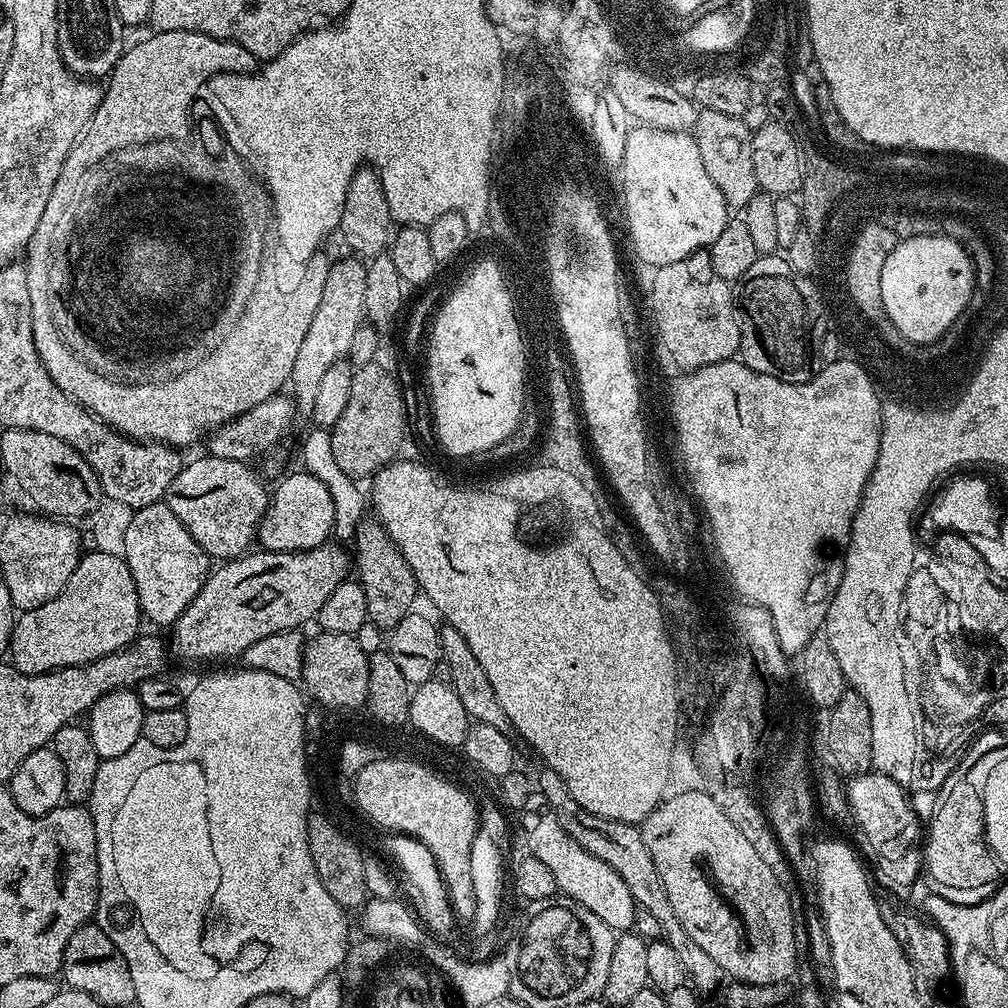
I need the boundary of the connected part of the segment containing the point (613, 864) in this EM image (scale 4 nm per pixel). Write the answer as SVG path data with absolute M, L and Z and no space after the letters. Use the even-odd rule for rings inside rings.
M544 766L541 769L539 795L546 798L548 807L558 818L562 830L566 830L566 834L574 838L574 842L578 842L582 850L594 854L594 858L602 858L602 862L606 862L606 866L615 870L622 878L622 882L630 886L630 894L636 899L637 905L650 914L654 914L654 918L658 918L663 939L667 940L670 946L674 946L674 950L678 950L678 958L682 958L684 974L690 981L691 987L700 994L712 992L716 987L719 989L726 980L722 966L718 966L718 962L714 962L714 958L710 958L710 954L706 954L706 950L702 950L702 946L698 946L698 942L694 942L694 938L690 938L678 922L674 914L674 906L670 906L666 898L662 878L658 878L654 858L646 842L642 842L639 827L610 818L598 818L598 814L590 814L590 810L574 802L574 794L566 790L562 778L553 768Z

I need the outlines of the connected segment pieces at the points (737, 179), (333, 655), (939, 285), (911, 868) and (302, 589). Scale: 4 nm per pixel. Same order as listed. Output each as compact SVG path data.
M704 108L696 120L694 139L698 154L702 154L702 166L706 166L706 174L714 178L714 186L722 190L722 198L729 209L743 210L750 198L758 195L754 158L749 153L748 133L743 119L739 116L718 116L715 111Z
M321 631L304 645L303 687L317 705L330 709L334 704L359 704L363 699L369 670L365 661L369 655L364 653L353 634L334 634Z
M908 237L901 240L893 248L888 248L886 252L886 263L882 265L882 306L886 313L886 319L894 324L900 333L914 345L929 346L938 341L939 338L946 335L951 325L955 322L959 315L962 314L968 298L969 287L969 270L968 260L962 258L962 253L957 244L953 244L952 240L927 240L925 237Z
M875 770L853 776L846 784L849 813L853 817L856 815L854 824L857 829L866 828L864 838L873 848L874 857L880 857L889 863L893 883L907 883L912 886L917 883L918 874L921 875L922 856L919 851L916 853L912 849L916 844L916 812L904 792L907 792L905 785L894 782L894 778Z
M329 542L305 552L256 550L221 563L176 619L177 654L184 660L240 658L254 642L262 642L270 634L291 632L307 620L315 621L322 602L350 576L349 553L339 547L343 548L339 543Z

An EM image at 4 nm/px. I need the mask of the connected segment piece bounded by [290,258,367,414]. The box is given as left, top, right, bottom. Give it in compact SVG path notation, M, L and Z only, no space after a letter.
M348 259L352 260L340 260L329 267L326 282L322 286L322 302L318 302L318 310L314 310L314 322L310 322L310 330L306 330L306 338L298 349L290 388L296 391L295 411L300 414L311 414L314 410L314 397L318 395L322 377L334 362L347 357L354 332L365 319L367 267L363 259Z

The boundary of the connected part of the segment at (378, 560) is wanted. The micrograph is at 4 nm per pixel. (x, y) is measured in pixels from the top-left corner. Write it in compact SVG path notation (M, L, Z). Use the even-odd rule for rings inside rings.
M363 519L352 539L354 566L358 568L356 574L358 582L363 586L366 594L366 608L368 621L374 623L383 632L391 632L394 626L402 622L402 618L415 607L419 588L413 571L402 554L393 544L393 540L386 534L385 528L375 519Z

